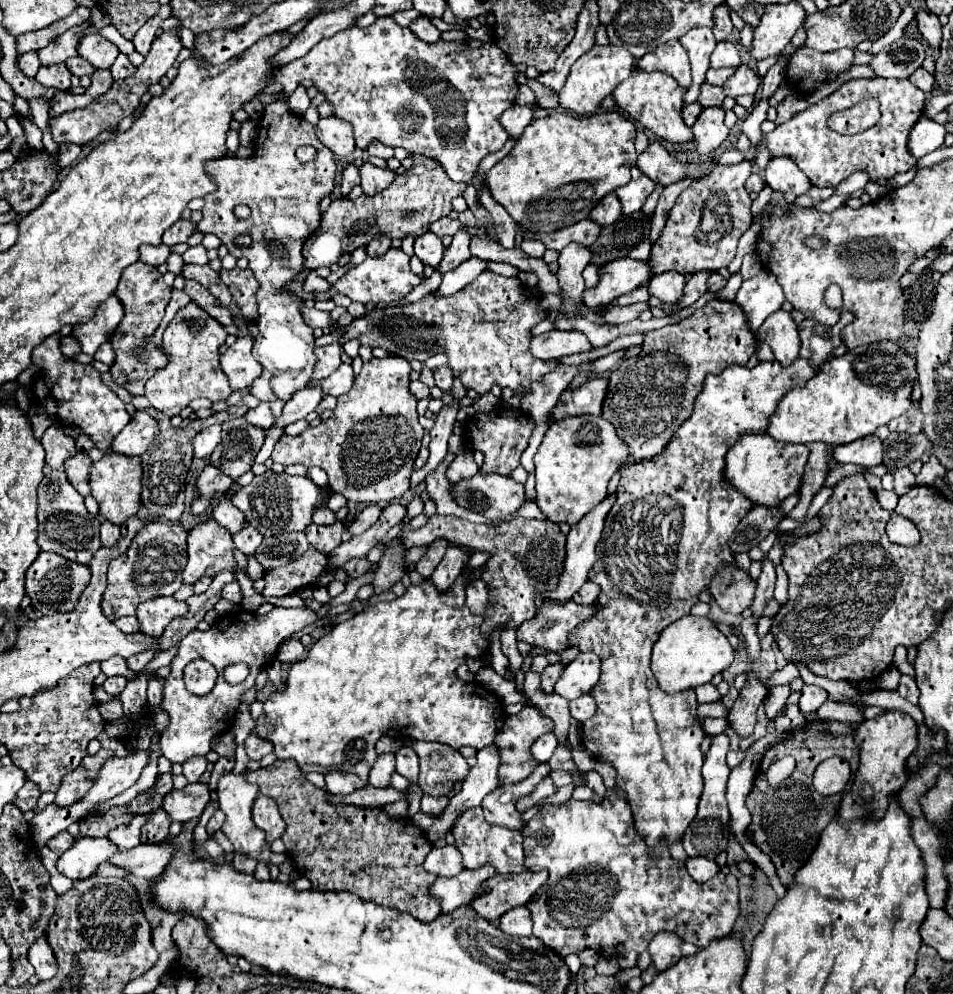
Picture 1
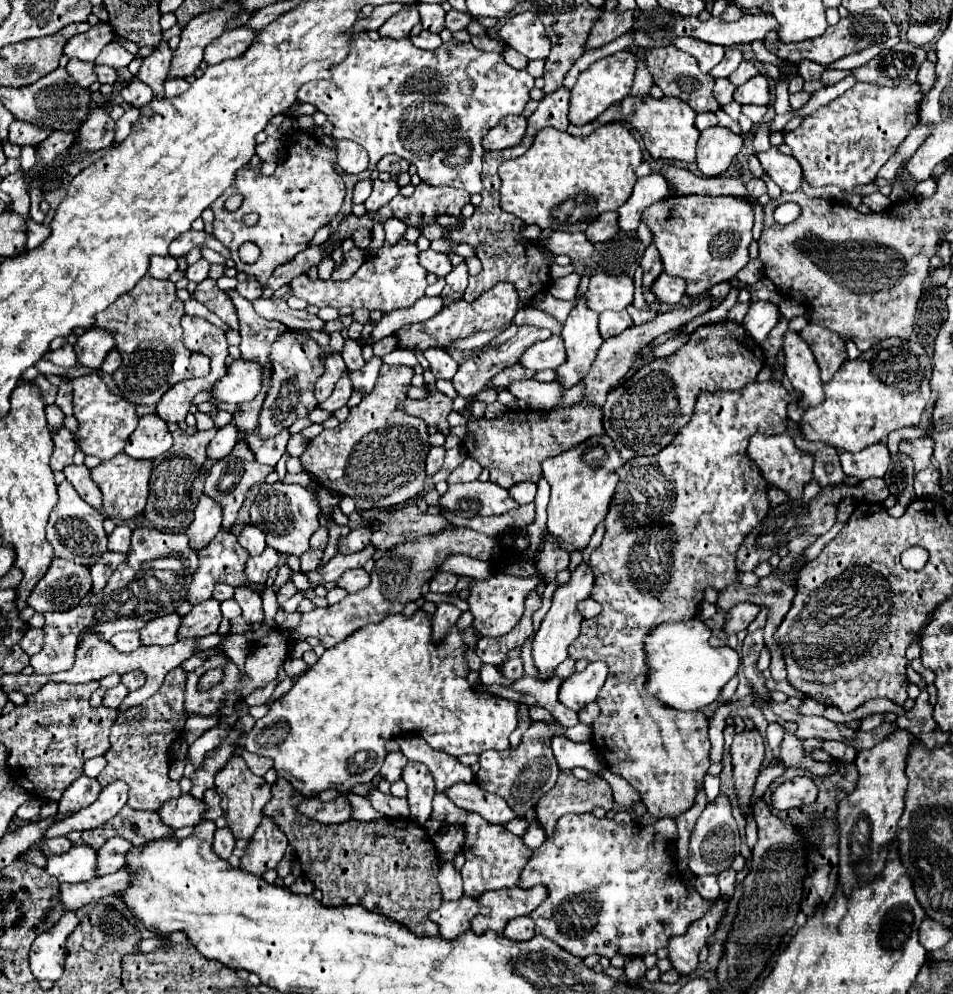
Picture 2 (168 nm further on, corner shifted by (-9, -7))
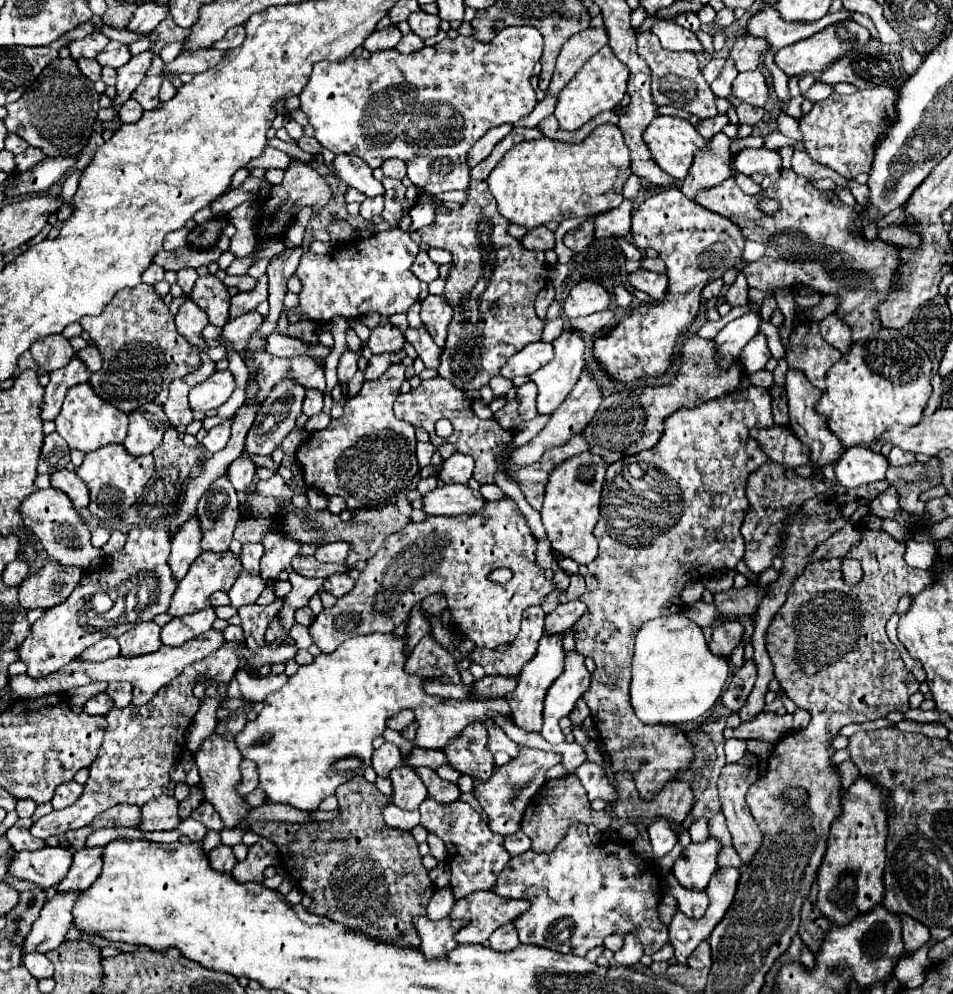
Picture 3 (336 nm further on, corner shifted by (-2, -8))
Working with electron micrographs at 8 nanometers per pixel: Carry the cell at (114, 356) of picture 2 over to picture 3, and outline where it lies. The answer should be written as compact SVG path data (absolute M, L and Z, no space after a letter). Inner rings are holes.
M89 345L89 347L85 347L85 349L81 349L79 351L79 357L83 359L83 363L87 365L87 369L89 371L99 371L101 369L101 365L103 365L103 359L101 359L101 353L99 353L99 349L95 347L95 345Z

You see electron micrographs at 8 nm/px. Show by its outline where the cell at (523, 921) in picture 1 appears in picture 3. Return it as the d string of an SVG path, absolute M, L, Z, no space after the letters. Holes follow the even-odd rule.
M513 923L499 927L489 939L489 947L495 949L495 951L509 951L509 949L515 949L519 945L521 945L521 941L519 941L517 929L515 929Z

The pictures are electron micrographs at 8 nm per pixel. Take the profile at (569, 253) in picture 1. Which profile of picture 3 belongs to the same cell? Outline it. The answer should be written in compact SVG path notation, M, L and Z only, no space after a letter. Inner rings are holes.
M563 331L553 341L553 347L555 347L553 361L531 375L531 381L539 387L539 391L537 391L537 411L539 413L553 413L563 403L563 399L571 393L573 385L577 383L577 379L585 367L585 357L583 357L585 355L585 339L579 331Z

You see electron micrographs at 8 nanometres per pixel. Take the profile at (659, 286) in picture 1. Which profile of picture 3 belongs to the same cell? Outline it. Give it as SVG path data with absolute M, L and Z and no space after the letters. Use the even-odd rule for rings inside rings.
M637 269L635 273L629 275L629 283L651 295L655 301L663 299L663 295L667 293L667 275L665 273L651 273L651 271L643 271L643 269Z

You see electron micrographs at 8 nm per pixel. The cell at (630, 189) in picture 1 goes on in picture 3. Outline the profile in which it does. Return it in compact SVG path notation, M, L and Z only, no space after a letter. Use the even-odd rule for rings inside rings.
M625 199L619 207L599 213L595 217L595 239L627 235L631 231L631 211L633 211L633 201Z

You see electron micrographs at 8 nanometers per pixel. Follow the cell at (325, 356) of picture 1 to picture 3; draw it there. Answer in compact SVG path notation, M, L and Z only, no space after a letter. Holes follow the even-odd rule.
M309 389L303 401L303 413L311 417L311 415L321 413L321 409L323 409L323 393L317 389Z

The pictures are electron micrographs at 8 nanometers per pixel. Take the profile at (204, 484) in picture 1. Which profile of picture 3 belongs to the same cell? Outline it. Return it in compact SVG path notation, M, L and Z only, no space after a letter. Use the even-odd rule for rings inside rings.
M193 515L187 523L179 527L173 537L173 549L169 555L169 567L173 569L175 579L179 581L189 571L189 565L201 555L201 523L199 517Z

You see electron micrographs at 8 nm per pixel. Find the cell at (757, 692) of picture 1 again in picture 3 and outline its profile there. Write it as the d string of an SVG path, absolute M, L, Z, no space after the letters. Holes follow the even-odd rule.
M745 753L737 763L727 763L723 769L721 769L721 775L719 775L719 781L717 781L717 787L719 787L719 801L723 805L723 815L727 819L727 827L733 835L733 847L735 851L739 853L739 857L743 859L743 863L749 863L753 853L759 849L761 841L763 841L763 833L759 831L747 803L745 803L745 793L747 789L751 787L751 783L755 783L759 779L759 765L757 765L757 757L753 753Z

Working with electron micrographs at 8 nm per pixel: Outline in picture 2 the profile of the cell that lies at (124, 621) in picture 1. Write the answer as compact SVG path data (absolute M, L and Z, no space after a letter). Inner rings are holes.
M138 630L134 632L118 632L110 638L110 644L114 648L118 648L120 652L134 652L140 646L140 638L138 638Z

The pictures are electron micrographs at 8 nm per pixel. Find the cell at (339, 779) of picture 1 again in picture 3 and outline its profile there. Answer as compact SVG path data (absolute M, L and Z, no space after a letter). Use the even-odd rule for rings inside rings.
M387 803L381 809L381 815L389 827L397 827L403 831L411 831L419 823L419 811L399 809L395 803Z

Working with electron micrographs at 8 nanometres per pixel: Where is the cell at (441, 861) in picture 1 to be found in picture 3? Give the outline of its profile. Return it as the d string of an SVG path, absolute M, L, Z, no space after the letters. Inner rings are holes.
M443 887L443 889L435 889L429 907L427 907L427 917L431 919L443 919L451 913L455 905L455 895L451 887Z

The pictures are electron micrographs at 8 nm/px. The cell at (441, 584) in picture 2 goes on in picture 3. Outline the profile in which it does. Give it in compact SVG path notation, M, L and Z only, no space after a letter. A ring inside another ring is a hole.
M433 593L433 595L429 595L429 597L425 597L425 599L421 601L421 607L423 607L425 611L429 611L429 613L441 615L441 611L447 607L447 601L445 601L445 597L443 597L441 593Z

